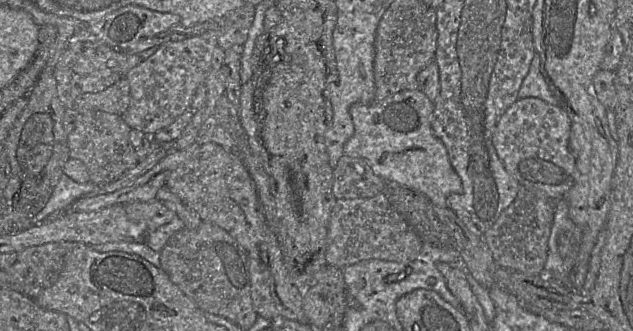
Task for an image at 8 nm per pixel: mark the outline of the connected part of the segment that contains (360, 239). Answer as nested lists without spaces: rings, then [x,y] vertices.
[[[382,192],[372,198],[336,201],[330,216],[325,258],[328,266],[339,269],[375,259],[408,264],[418,257],[423,243]]]

